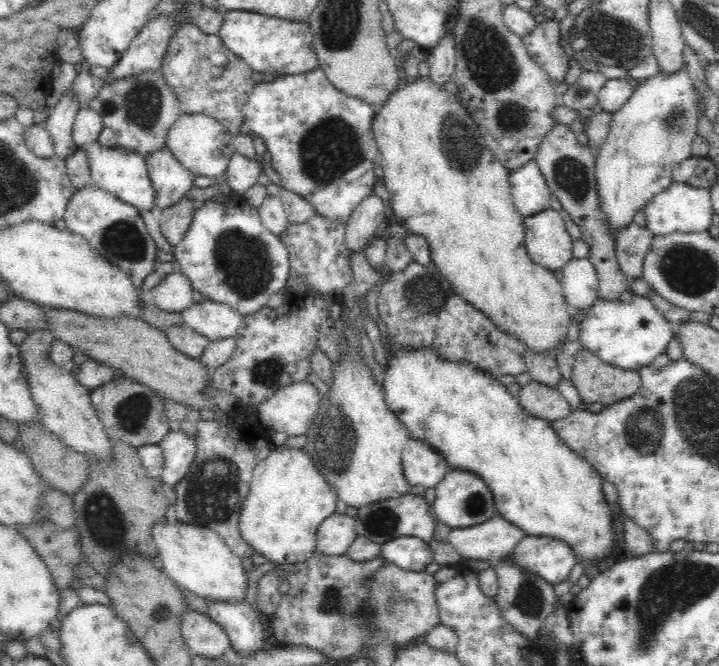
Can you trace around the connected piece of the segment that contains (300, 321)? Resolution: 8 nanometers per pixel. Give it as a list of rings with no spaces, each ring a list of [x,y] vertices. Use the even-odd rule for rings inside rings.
[[[317,215],[304,225],[290,223],[282,232],[280,241],[286,246],[290,258],[285,282],[287,299],[281,307],[262,307],[261,311],[242,318],[235,334],[236,350],[230,360],[212,370],[211,382],[215,388],[232,394],[241,406],[258,406],[288,384],[308,381],[308,376],[313,373],[310,356],[320,347],[318,331],[327,318],[334,315],[334,308],[342,301],[342,290],[352,282],[351,251],[345,242],[345,229],[344,222]]]

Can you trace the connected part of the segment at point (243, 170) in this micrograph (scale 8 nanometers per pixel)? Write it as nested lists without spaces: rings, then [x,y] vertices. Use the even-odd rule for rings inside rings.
[[[235,152],[230,158],[223,177],[230,191],[244,195],[249,188],[257,184],[261,167],[254,160]]]

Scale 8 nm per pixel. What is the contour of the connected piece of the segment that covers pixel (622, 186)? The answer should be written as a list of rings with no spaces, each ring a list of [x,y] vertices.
[[[686,64],[671,73],[660,71],[650,78],[645,78],[643,84],[634,87],[630,98],[616,111],[610,125],[610,132],[601,144],[597,155],[596,179],[597,190],[600,196],[601,208],[613,229],[626,228],[626,224],[632,224],[634,214],[642,210],[652,196],[666,190],[673,182],[673,170],[680,161],[692,157],[691,148],[694,138],[698,136],[698,124],[700,124],[700,96]]]

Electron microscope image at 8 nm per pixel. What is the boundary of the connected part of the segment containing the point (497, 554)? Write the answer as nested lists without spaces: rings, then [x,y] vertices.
[[[500,513],[480,524],[466,528],[453,528],[446,542],[462,558],[490,560],[497,563],[514,550],[524,538],[525,532],[519,526],[508,522]]]

